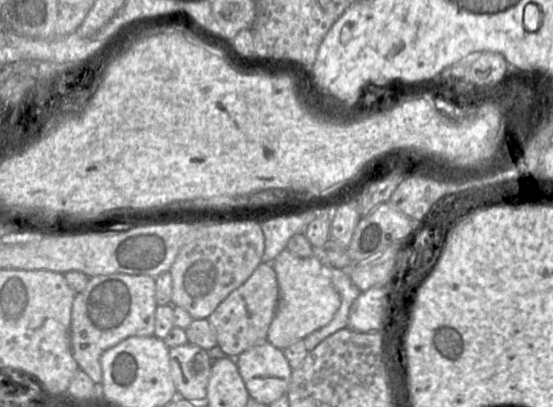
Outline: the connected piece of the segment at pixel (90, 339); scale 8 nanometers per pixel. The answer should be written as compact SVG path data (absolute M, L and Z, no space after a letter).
M114 273L89 277L84 290L77 293L71 310L70 348L80 370L86 373L93 382L102 382L100 357L104 351L132 336L154 336L155 311L155 278L147 275L129 275Z

